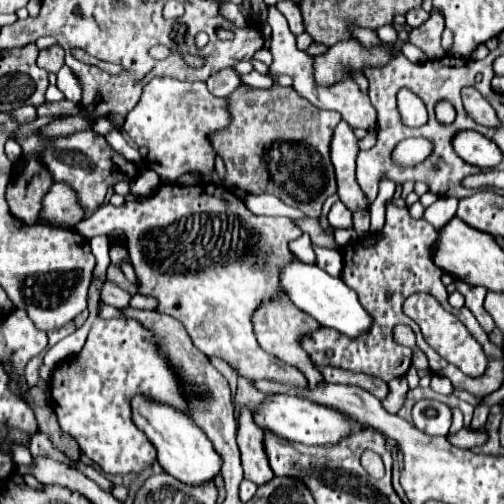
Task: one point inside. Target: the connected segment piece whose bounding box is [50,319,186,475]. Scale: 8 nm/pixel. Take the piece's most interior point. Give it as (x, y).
(91, 393)

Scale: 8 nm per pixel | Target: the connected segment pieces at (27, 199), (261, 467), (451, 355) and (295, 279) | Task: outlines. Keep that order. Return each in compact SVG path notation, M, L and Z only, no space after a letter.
M26 157L24 163L24 171L16 177L16 183L8 185L6 199L14 217L26 225L36 225L42 197L52 187L52 177L36 157Z
M244 409L239 418L238 447L242 453L244 479L256 483L258 487L268 483L274 473L266 461L266 453L262 453L262 429L254 425L252 413L248 413L248 409Z
M414 293L404 301L402 311L414 323L418 323L418 327L420 327L424 339L428 341L428 345L432 345L438 351L438 355L444 357L448 363L454 363L468 377L482 377L486 373L488 357L486 357L482 345L478 341L474 341L470 331L452 313L444 311L442 305L434 297L430 297L428 293Z
M292 259L290 263L282 265L280 285L290 297L290 301L308 315L312 315L322 327L332 327L348 337L358 337L366 333L366 329L370 329L372 325L372 317L360 305L356 291L350 289L340 277L332 277L326 271L322 271L316 263L304 263L300 259Z

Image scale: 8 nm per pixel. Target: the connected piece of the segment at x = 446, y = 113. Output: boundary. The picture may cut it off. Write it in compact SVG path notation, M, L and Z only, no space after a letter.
M438 101L436 103L436 119L440 125L450 125L456 119L456 109L448 101Z

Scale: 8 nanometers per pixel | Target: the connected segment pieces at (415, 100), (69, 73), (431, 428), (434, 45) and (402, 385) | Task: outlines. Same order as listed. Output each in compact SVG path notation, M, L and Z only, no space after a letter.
M402 89L398 93L398 109L400 109L402 121L408 127L420 127L422 123L428 121L426 105L422 103L420 97L414 97L412 93L408 93L408 89Z
M62 67L58 71L58 89L66 95L68 101L74 101L74 103L80 103L82 101L82 83L80 79L74 75L74 71L70 67Z
M432 399L418 401L412 409L412 417L414 417L414 425L428 435L446 437L452 425L452 411L442 401L432 401Z
M432 9L430 19L426 23L422 23L420 27L412 29L410 43L420 47L424 53L436 53L436 57L440 59L446 55L446 51L440 45L442 31L444 31L444 17L438 9Z
M404 377L390 381L390 383L388 383L388 395L386 395L386 399L382 401L384 409L386 409L388 413L398 413L398 409L402 407L402 403L404 403L404 399L406 399L406 393L408 393L408 383L406 383Z

